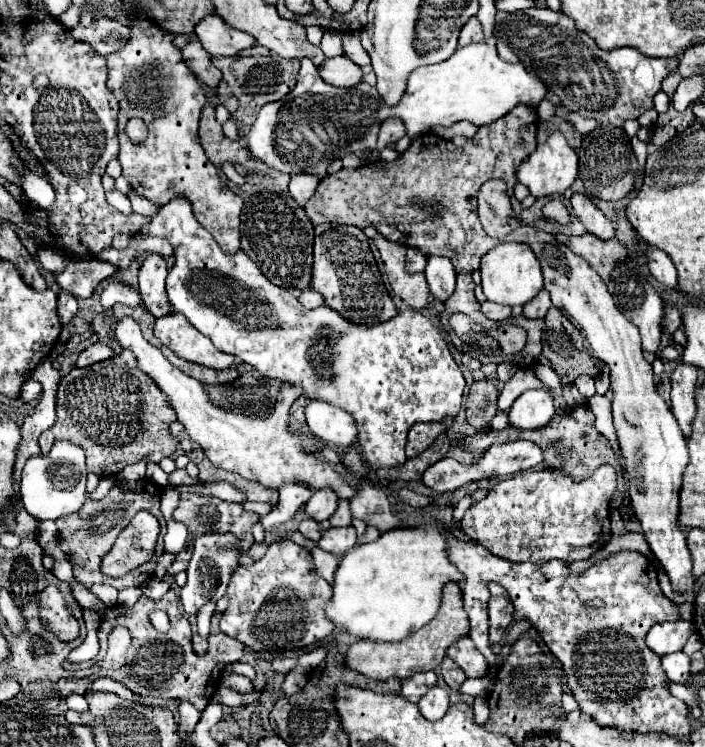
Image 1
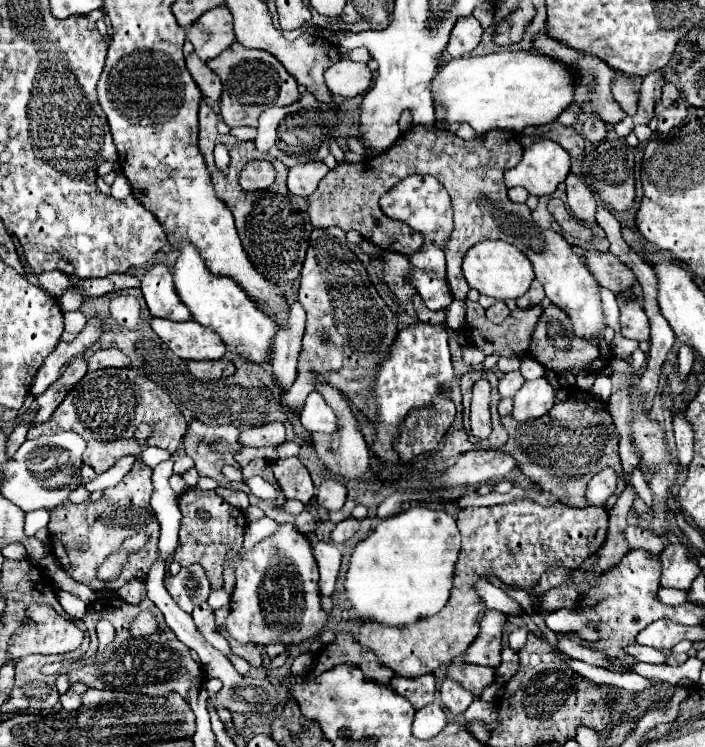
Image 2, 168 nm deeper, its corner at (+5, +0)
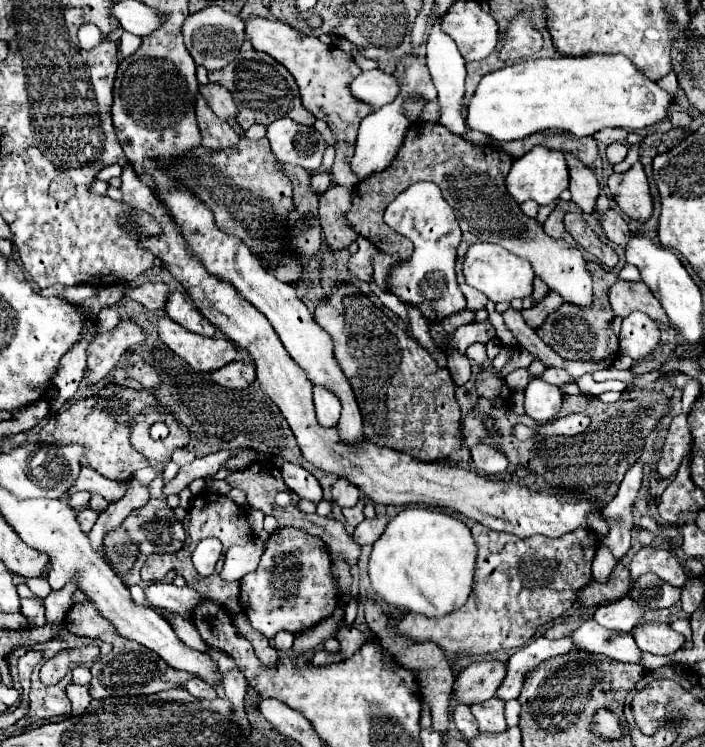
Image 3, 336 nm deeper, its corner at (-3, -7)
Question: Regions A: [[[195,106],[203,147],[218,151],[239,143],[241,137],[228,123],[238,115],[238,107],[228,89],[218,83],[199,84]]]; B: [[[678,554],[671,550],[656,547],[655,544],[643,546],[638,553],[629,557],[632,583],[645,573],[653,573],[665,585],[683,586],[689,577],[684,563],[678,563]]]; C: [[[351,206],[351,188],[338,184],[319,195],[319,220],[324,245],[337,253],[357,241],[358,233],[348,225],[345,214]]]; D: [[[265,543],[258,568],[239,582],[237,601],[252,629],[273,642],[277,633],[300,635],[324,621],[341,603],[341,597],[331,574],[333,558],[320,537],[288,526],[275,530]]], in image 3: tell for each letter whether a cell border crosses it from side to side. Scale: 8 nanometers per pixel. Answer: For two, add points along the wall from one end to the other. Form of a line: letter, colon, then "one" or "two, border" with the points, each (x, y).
A: two, border (199, 96), (216, 114), (227, 121)
B: one
C: one
D: one

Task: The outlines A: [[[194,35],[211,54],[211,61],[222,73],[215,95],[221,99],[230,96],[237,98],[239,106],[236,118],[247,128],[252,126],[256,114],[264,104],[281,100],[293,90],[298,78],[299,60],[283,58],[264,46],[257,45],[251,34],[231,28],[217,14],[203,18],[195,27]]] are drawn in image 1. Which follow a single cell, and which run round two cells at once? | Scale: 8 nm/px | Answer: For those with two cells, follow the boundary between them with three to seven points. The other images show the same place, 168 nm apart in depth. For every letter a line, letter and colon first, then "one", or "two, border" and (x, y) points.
A: two, border (256, 45), (234, 54), (216, 54), (211, 56)

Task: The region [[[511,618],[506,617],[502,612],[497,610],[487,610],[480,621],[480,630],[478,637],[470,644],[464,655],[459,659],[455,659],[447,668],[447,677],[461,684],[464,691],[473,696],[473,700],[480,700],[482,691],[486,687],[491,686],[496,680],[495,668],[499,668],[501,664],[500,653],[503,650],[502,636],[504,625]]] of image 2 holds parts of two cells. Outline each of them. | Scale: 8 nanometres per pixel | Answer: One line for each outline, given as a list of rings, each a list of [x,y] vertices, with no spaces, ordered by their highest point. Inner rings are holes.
[[[487,610],[480,621],[478,637],[461,656],[463,662],[479,667],[499,668],[500,653],[503,650],[502,631],[509,620],[511,618],[506,617],[502,612]]]
[[[461,658],[455,659],[447,670],[447,677],[461,684],[461,688],[470,693],[473,700],[480,700],[482,691],[496,680],[495,669],[466,664]]]

